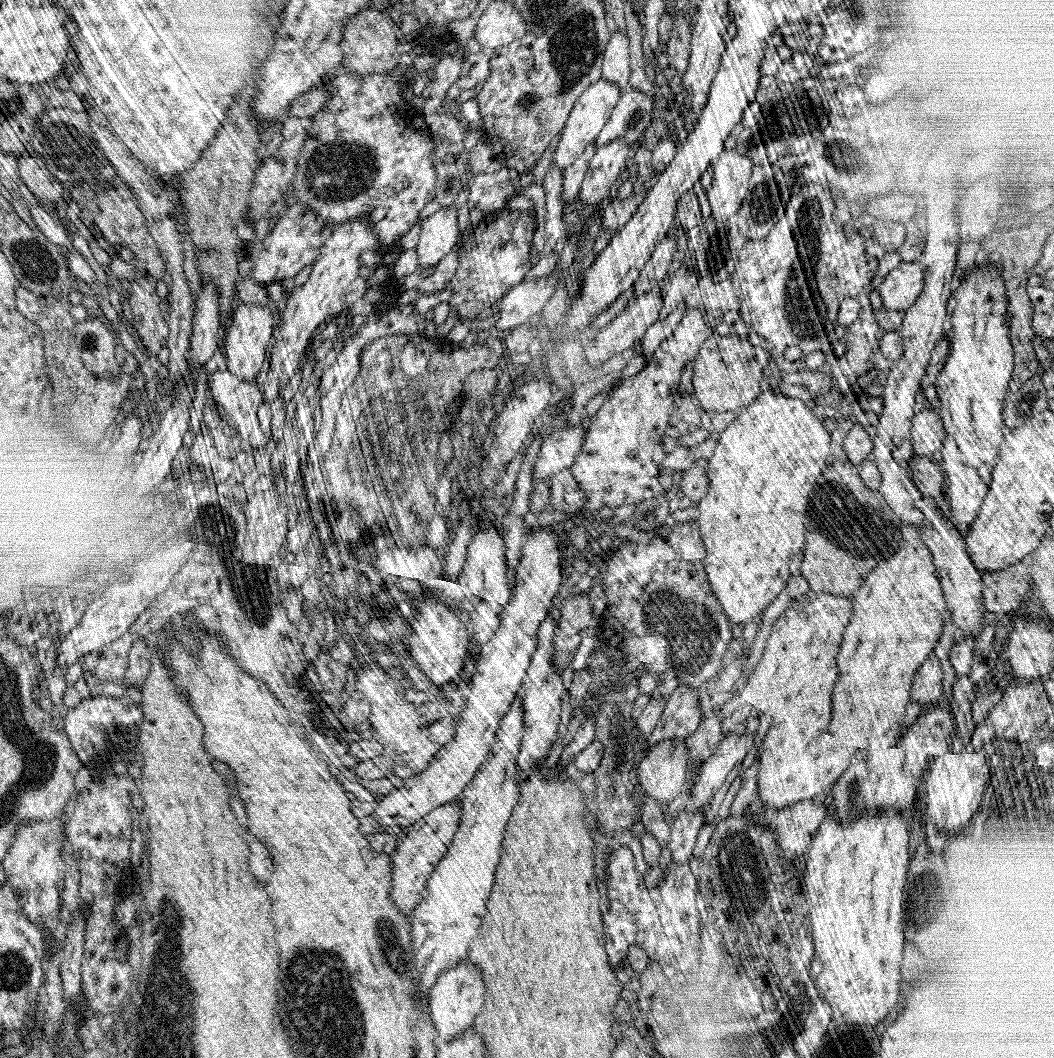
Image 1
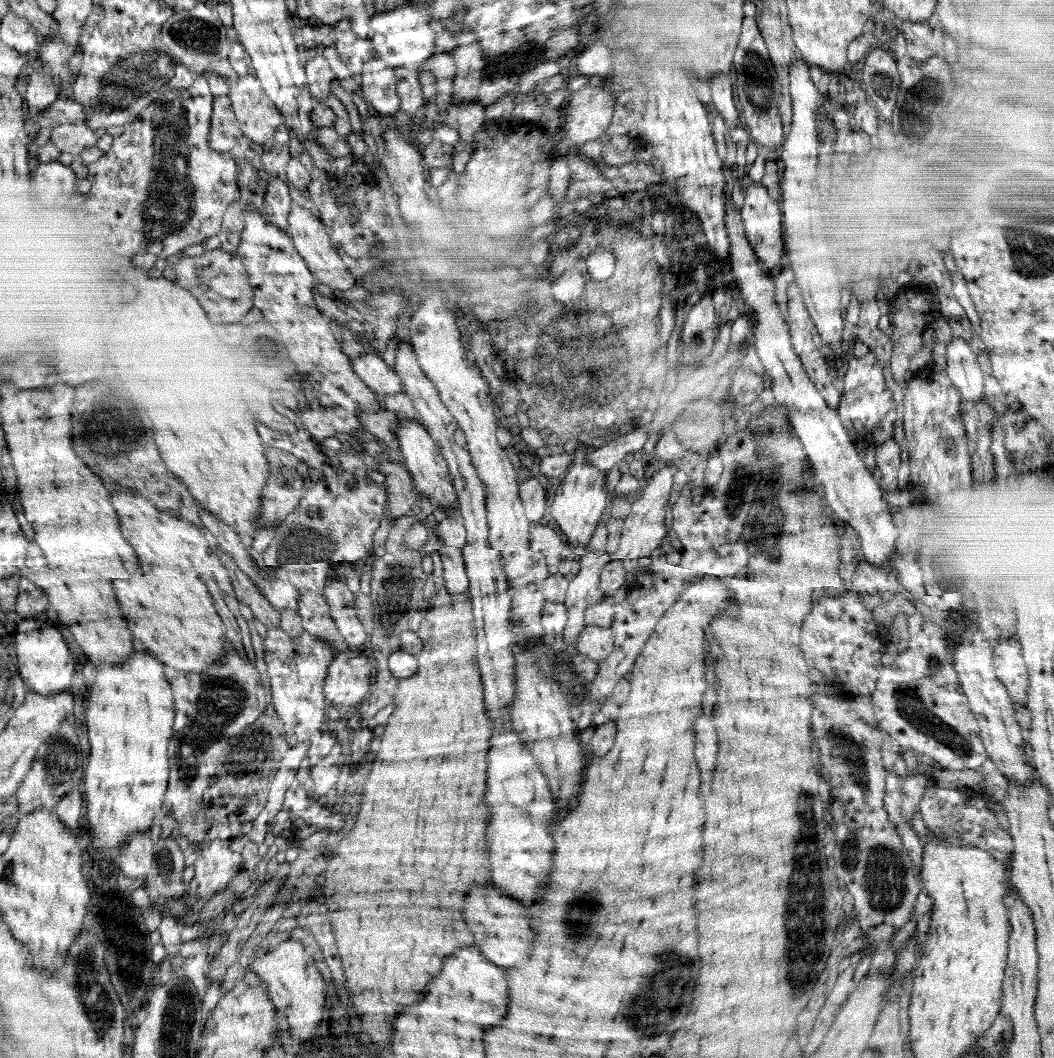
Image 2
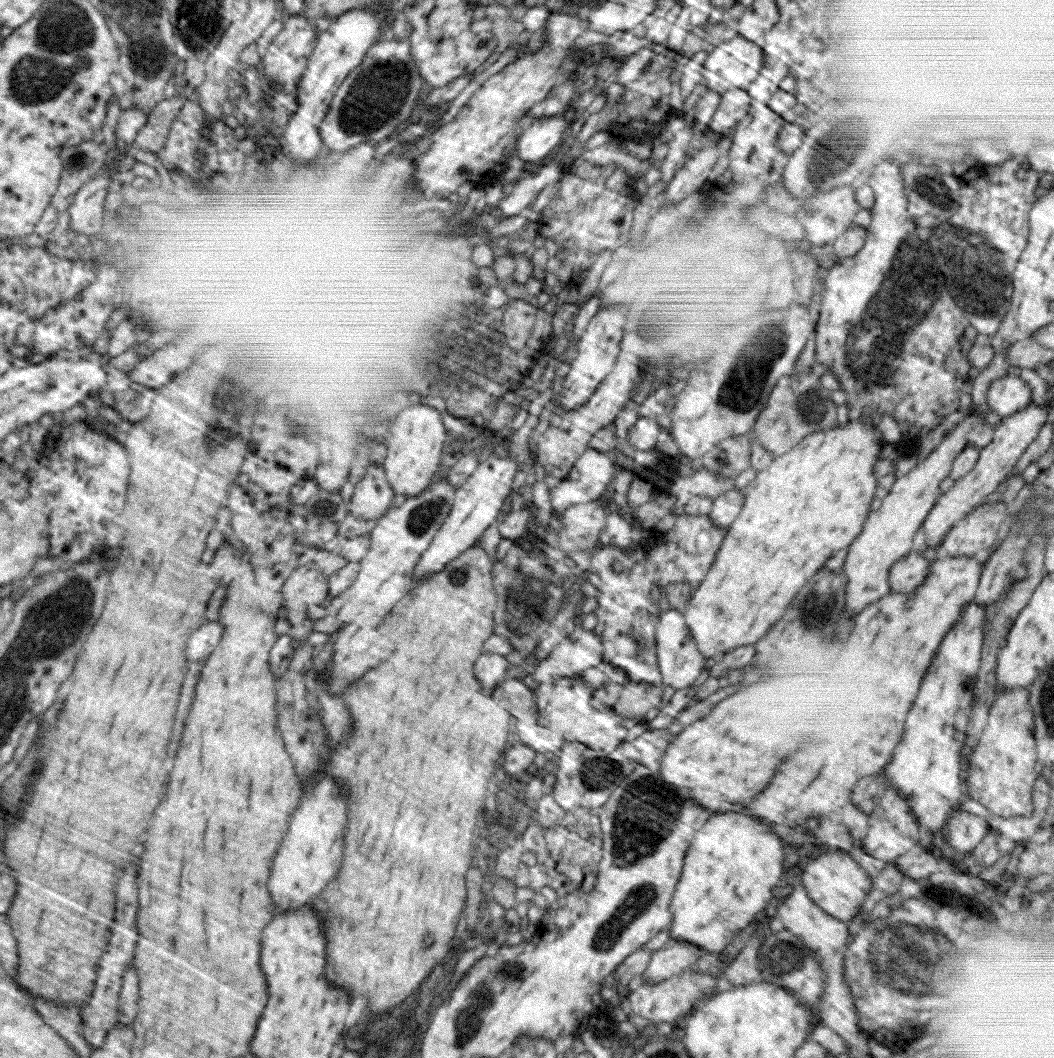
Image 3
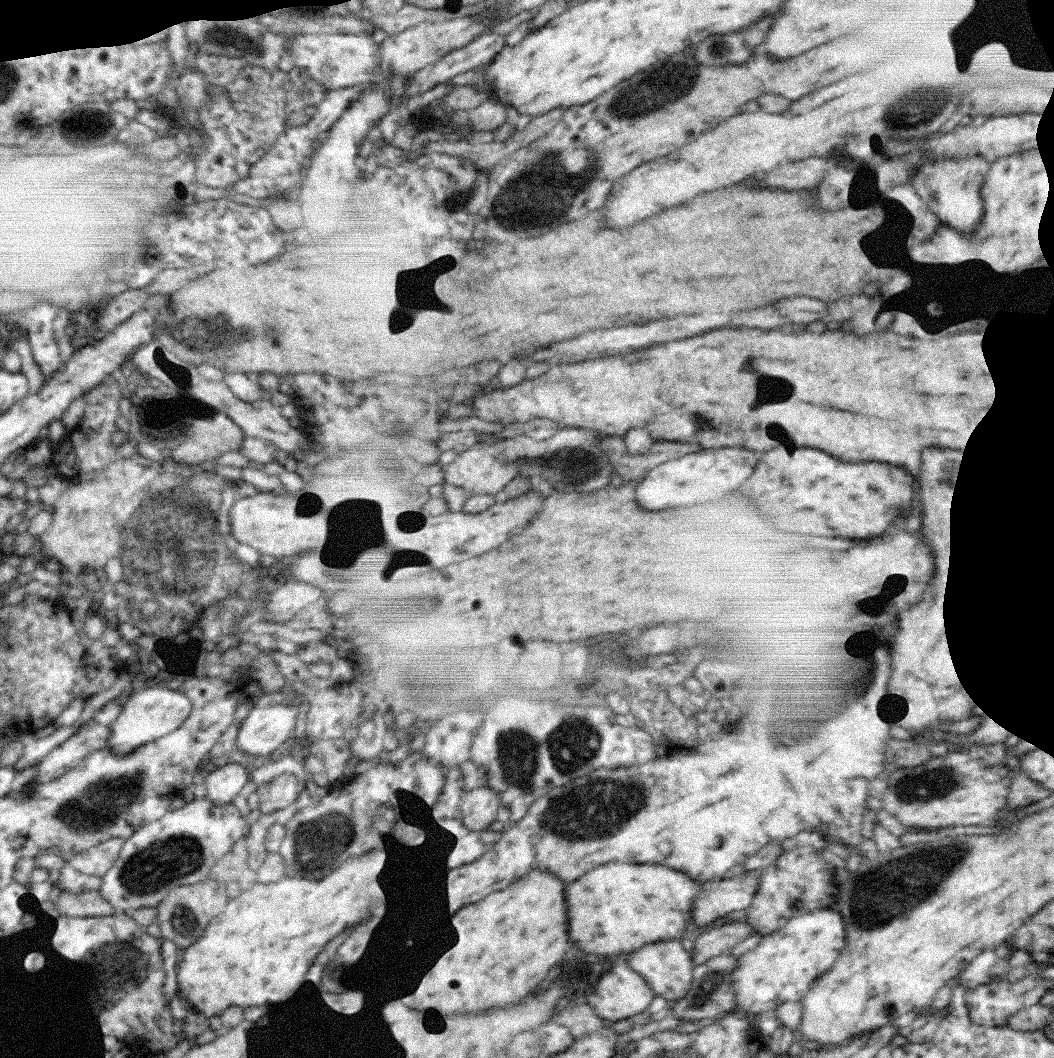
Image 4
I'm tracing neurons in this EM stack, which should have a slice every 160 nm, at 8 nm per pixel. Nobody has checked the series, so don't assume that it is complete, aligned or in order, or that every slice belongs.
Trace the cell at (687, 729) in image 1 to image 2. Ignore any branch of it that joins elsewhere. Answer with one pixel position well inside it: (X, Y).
(315, 618)

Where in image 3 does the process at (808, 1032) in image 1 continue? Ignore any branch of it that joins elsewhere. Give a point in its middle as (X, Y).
(678, 956)

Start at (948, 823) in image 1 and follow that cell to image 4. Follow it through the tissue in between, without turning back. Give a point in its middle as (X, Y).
(621, 994)

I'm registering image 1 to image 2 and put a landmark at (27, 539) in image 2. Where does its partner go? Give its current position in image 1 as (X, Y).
(951, 620)

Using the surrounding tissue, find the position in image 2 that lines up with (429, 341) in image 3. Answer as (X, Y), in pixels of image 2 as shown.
(619, 350)

